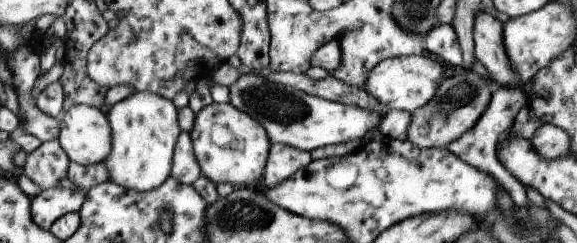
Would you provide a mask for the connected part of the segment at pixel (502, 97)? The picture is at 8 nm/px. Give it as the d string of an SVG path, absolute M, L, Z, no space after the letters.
M497 87L494 90L491 103L487 106L487 109L483 112L479 121L471 128L459 137L455 139L446 149L449 153L453 153L459 159L462 159L467 165L479 169L479 171L492 174L492 176L504 186L504 189L509 194L509 197L516 203L518 207L529 207L529 198L527 198L527 193L525 193L524 185L515 179L503 167L503 163L499 161L497 157L497 148L500 137L511 129L513 121L515 121L516 115L521 111L522 107L525 107L528 103L526 98L526 88L522 87Z

